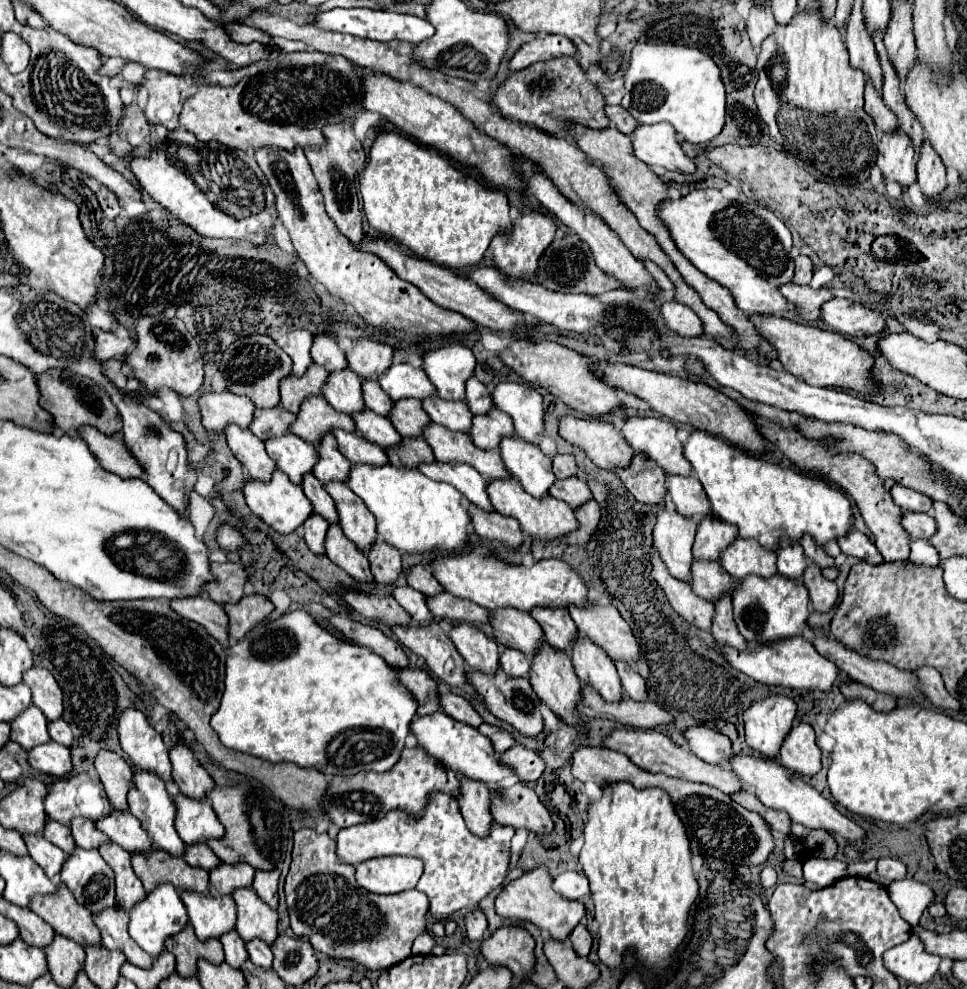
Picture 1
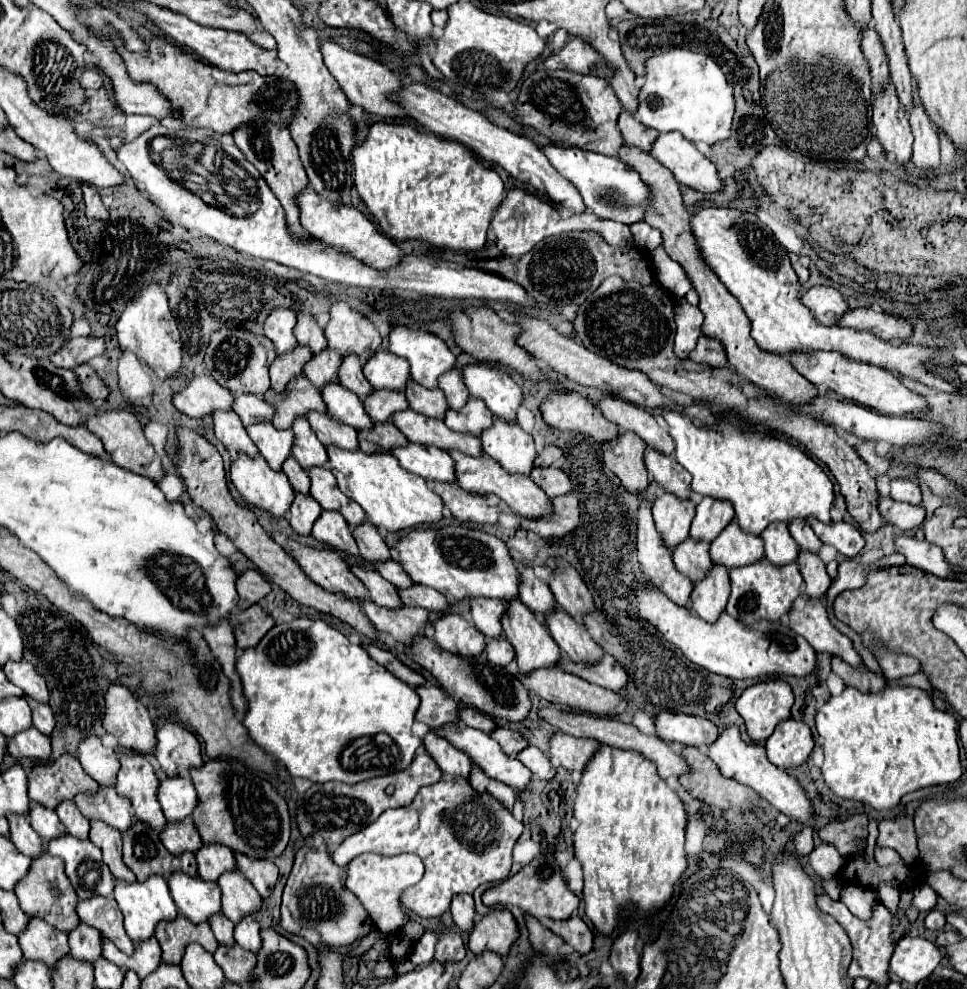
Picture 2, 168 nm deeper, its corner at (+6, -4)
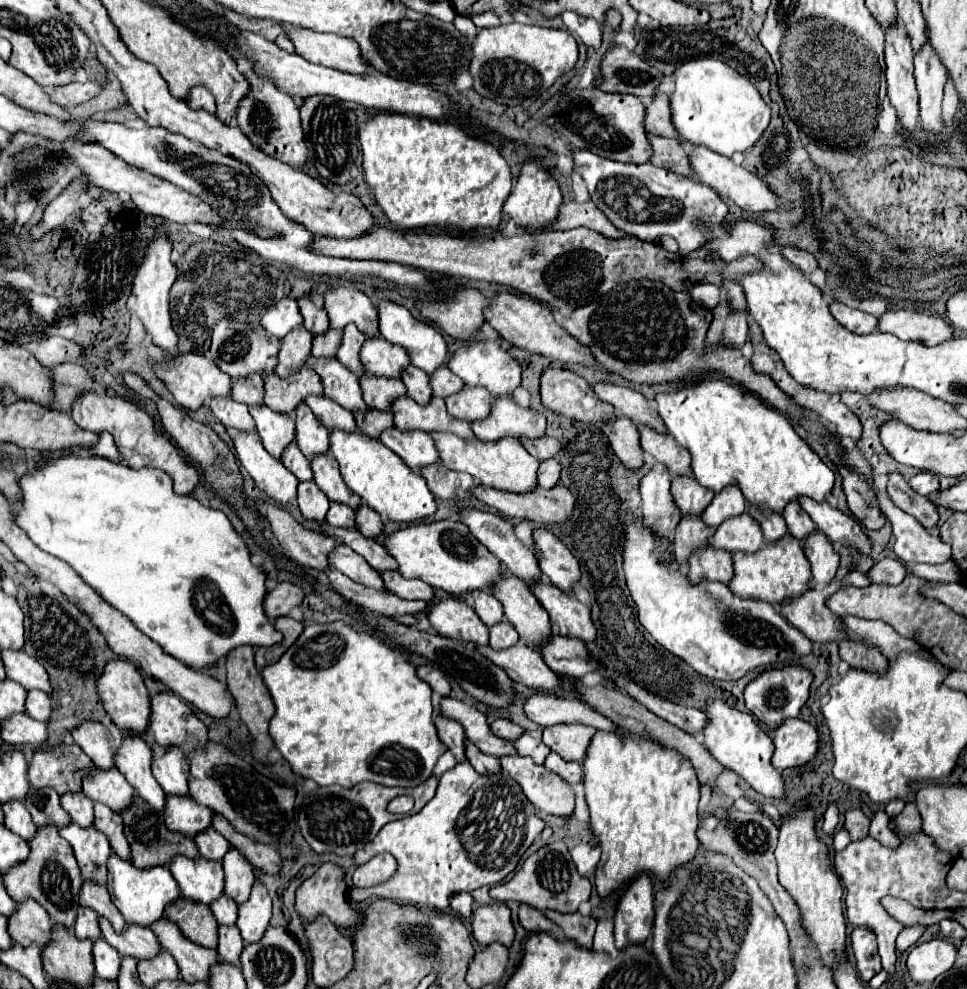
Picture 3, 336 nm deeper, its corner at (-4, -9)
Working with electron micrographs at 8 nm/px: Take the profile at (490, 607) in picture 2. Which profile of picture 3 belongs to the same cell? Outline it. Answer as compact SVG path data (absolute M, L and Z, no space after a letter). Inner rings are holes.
M490 591L472 593L472 603L474 603L476 615L482 619L484 625L492 627L492 625L498 625L504 619L502 603Z

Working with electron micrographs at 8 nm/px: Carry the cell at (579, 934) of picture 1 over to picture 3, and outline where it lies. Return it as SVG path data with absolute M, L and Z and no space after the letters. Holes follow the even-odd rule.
M548 911L546 917L550 921L554 921L564 931L566 939L574 941L578 947L592 949L592 937L596 931L596 919L594 917L582 917L580 913L562 915L556 911Z

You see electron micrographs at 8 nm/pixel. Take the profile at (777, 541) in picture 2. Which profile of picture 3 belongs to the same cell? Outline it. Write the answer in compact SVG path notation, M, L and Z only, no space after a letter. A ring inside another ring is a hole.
M752 505L748 509L750 509L750 515L756 517L756 521L760 523L766 541L776 543L778 539L788 535L788 527L786 527L786 521L782 515L776 517L776 513L756 513L756 509L752 509Z

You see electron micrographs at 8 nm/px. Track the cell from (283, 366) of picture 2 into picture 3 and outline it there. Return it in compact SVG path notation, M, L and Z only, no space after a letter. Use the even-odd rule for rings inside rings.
M300 325L300 329L294 329L292 333L288 333L288 337L282 339L276 375L282 379L290 377L294 371L298 371L300 367L306 365L310 351L312 351L312 333L308 333Z

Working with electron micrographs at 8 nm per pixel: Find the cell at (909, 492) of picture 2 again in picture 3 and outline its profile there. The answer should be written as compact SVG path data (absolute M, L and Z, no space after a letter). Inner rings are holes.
M918 473L910 479L910 487L924 497L932 497L940 487L938 487L938 477L932 473Z

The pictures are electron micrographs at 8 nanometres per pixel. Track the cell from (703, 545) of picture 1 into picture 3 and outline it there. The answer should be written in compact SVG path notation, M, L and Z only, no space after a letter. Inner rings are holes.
M726 489L724 493L718 493L712 503L708 505L708 509L702 513L702 521L708 527L720 527L720 523L724 523L726 519L734 517L734 515L742 515L746 511L746 501L744 495L738 489Z

